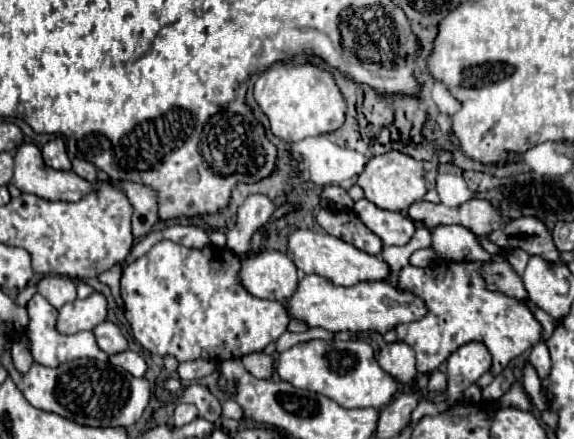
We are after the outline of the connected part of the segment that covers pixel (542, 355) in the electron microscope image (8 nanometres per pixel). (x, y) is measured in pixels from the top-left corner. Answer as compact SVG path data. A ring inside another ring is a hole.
M538 342L532 352L530 352L530 362L534 364L534 368L538 370L540 378L544 378L550 372L550 356L548 356L548 348L544 342Z

